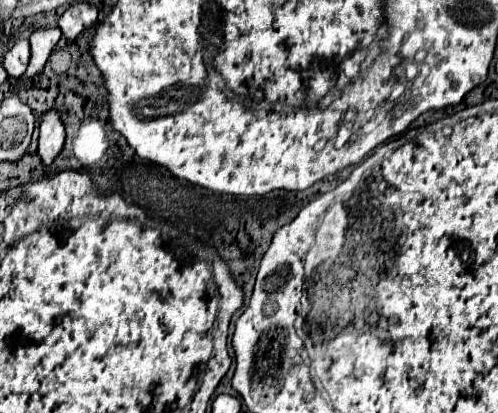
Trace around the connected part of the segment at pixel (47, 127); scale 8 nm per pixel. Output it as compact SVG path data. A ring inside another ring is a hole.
M51 109L43 115L39 125L39 157L45 165L51 165L53 159L59 155L65 143L65 127L57 109Z

